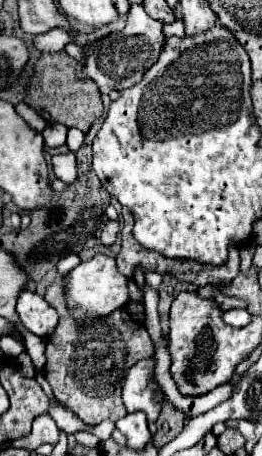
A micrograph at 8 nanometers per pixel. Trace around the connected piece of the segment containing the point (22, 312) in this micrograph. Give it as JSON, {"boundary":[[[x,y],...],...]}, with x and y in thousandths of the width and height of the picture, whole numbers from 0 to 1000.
{"boundary":[[[88,634],[65,656],[65,691],[103,726],[149,739],[187,739],[218,713],[218,686],[195,669],[126,638]]]}

